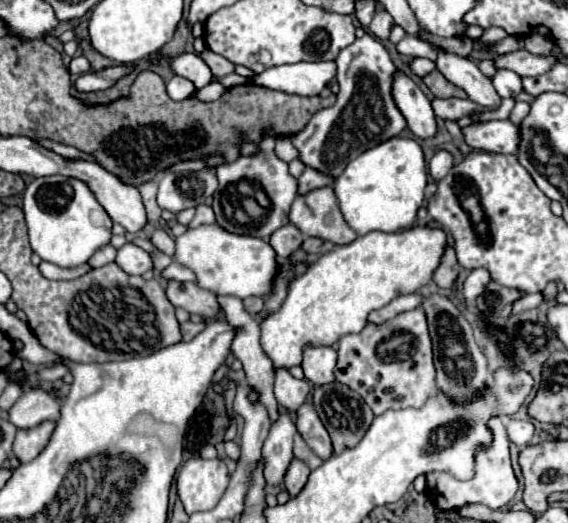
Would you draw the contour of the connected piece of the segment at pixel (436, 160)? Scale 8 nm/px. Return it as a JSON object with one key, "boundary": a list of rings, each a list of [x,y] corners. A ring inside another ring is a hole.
{"boundary":[[[440,150],[440,152],[436,152],[436,154],[432,156],[428,168],[430,168],[430,176],[438,182],[438,180],[442,180],[442,178],[448,174],[448,170],[452,168],[452,156],[450,156],[446,150]]]}

